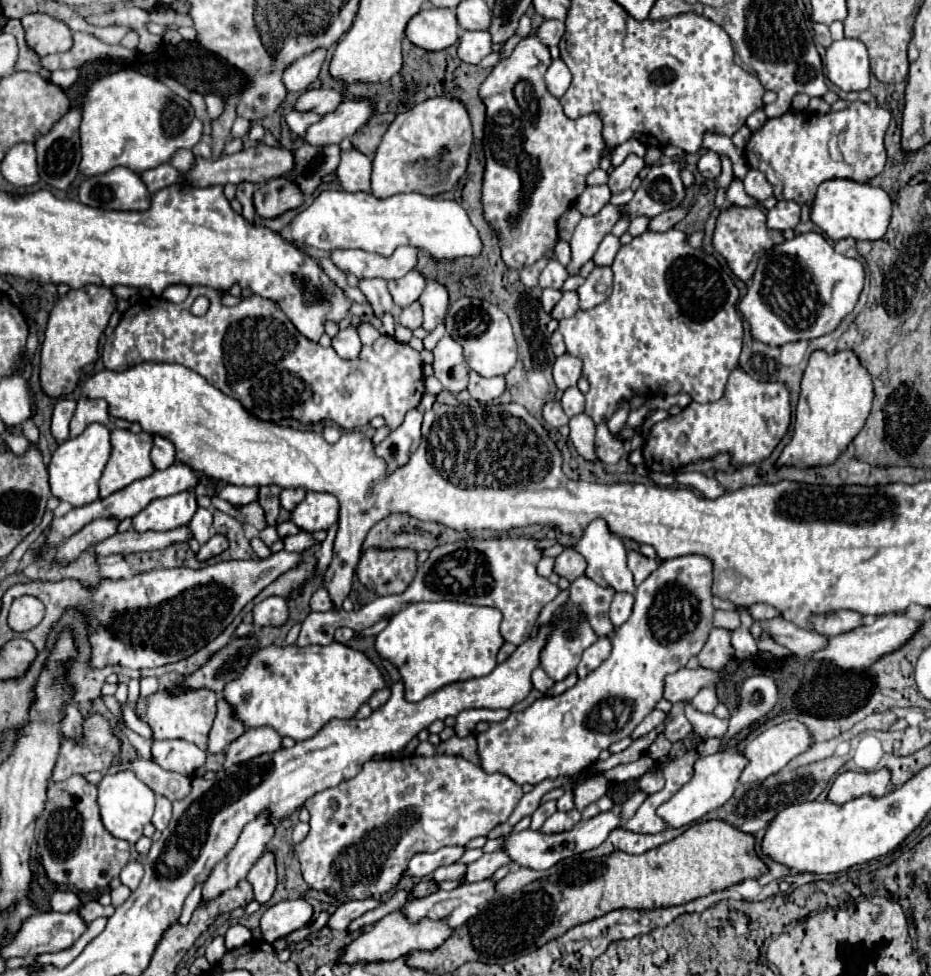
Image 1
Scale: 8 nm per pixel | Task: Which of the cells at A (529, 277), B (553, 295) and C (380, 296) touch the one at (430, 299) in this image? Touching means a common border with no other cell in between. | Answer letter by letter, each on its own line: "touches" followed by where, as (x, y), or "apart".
A: apart
B: apart
C: apart

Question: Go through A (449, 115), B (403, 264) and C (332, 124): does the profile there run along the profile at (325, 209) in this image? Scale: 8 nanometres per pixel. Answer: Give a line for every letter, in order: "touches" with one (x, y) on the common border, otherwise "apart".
A: touches (403, 193)
B: touches (376, 252)
C: apart

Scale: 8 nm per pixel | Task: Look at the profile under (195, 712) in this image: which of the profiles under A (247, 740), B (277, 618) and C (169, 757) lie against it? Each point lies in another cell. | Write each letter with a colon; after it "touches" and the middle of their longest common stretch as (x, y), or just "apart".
A: apart
B: apart
C: touches (181, 739)

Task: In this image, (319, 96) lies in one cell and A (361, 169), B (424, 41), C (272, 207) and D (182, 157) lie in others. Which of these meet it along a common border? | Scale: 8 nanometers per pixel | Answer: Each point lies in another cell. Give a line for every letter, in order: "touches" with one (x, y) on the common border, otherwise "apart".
A: apart
B: apart
C: apart
D: apart

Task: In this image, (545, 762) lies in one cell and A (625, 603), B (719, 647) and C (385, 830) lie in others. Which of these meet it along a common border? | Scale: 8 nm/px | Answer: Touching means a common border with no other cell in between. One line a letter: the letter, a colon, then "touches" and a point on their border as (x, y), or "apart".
A: touches (630, 613)
B: touches (706, 641)
C: touches (499, 772)

